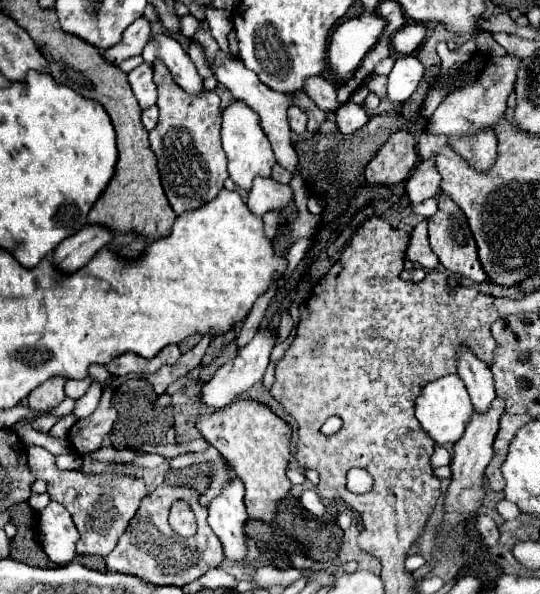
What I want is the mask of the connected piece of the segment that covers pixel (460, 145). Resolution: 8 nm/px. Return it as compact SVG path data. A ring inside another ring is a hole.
M478 130L468 138L448 138L448 144L454 152L466 158L466 162L480 172L488 170L498 154L498 142L492 130Z

